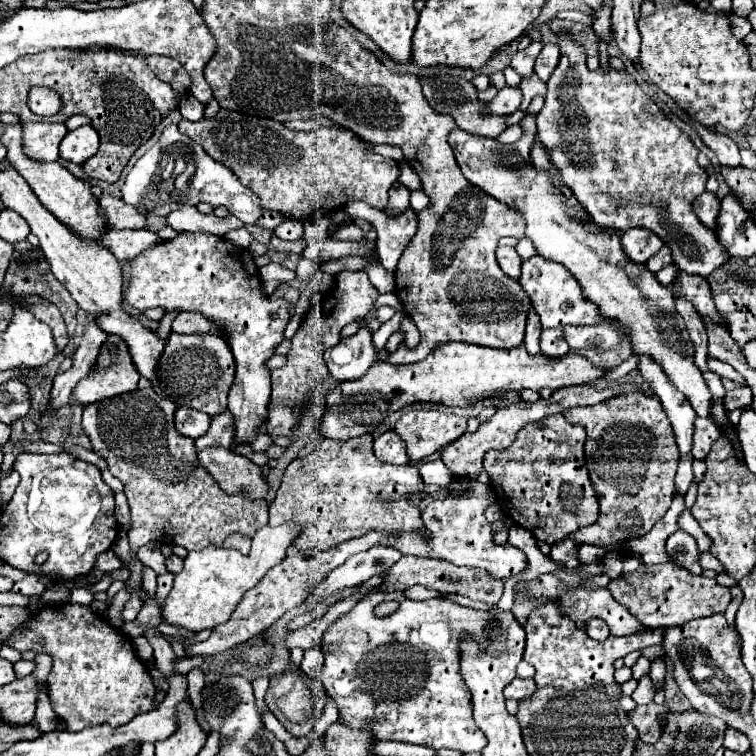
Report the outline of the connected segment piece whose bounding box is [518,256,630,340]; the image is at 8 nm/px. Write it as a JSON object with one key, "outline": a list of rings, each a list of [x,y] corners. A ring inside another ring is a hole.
{"outline":[[[534,256],[522,264],[522,276],[518,280],[526,294],[532,298],[532,306],[536,314],[540,316],[540,324],[544,328],[556,328],[556,326],[566,326],[566,324],[576,324],[576,326],[586,326],[586,324],[610,324],[614,326],[626,340],[630,340],[630,330],[622,326],[618,320],[604,318],[594,302],[590,302],[576,278],[558,262],[550,262],[542,256]]]}

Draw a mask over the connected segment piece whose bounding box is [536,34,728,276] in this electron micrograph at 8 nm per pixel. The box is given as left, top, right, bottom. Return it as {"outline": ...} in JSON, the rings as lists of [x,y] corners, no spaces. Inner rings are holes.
{"outline":[[[560,34],[558,38],[562,58],[558,70],[554,70],[552,78],[548,80],[546,104],[536,118],[538,138],[550,150],[550,160],[554,160],[554,166],[558,166],[562,178],[598,226],[616,228],[622,232],[636,226],[652,230],[672,248],[672,258],[682,272],[708,276],[728,260],[728,254],[722,250],[722,246],[718,246],[714,232],[702,226],[692,212],[692,200],[702,194],[706,186],[706,172],[696,162],[698,148],[644,94],[628,72],[618,74],[612,68],[606,72],[590,72],[586,66],[584,48],[578,42],[568,40],[566,34]]]}

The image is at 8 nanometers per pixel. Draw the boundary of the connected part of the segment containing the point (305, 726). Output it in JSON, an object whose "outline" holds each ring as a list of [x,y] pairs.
{"outline":[[[284,672],[278,674],[270,680],[270,688],[266,692],[266,704],[270,712],[282,722],[282,726],[292,734],[292,736],[306,736],[312,732],[318,716],[324,710],[324,704],[328,700],[328,694],[322,686],[320,680],[314,680],[306,676],[304,672]]]}

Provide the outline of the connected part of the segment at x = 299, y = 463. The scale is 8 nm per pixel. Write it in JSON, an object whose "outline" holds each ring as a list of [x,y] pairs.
{"outline":[[[370,434],[348,442],[324,438],[310,456],[296,458],[286,468],[282,486],[270,504],[270,524],[278,526],[282,522],[294,522],[300,526],[300,534],[292,540],[292,546],[300,552],[328,552],[350,538],[364,536],[368,530],[380,530],[392,536],[418,530],[422,536],[430,538],[422,524],[420,508],[406,500],[412,492],[422,490],[424,482],[416,466],[392,466],[374,456]]]}

